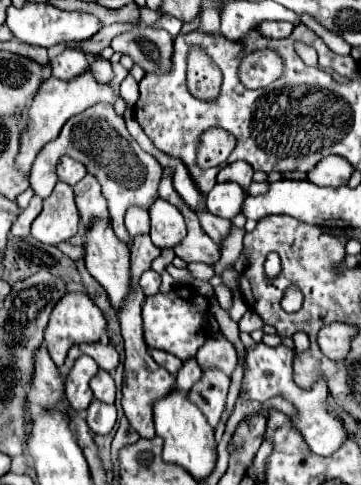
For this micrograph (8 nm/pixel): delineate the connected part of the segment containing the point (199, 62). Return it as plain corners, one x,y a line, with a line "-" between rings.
191,47
187,55
187,87
195,99
215,101
221,89
221,71
201,47

